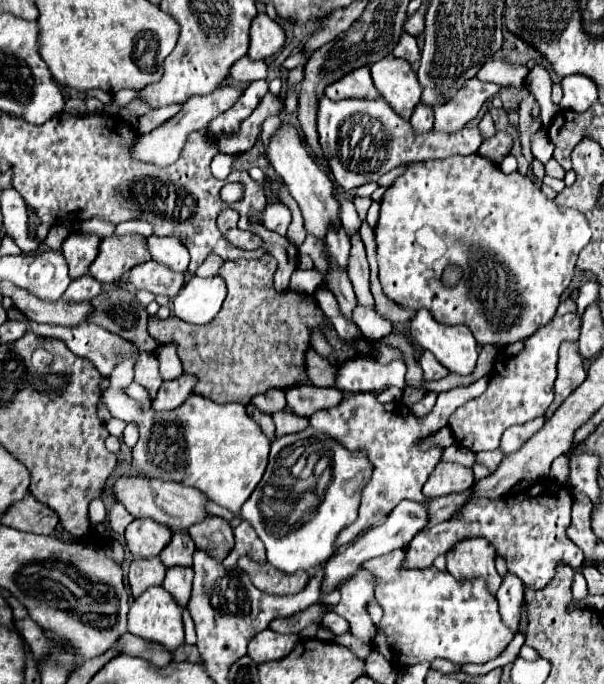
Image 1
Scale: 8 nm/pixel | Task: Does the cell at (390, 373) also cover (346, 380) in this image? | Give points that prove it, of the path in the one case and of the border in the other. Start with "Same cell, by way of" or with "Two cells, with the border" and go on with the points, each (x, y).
Same cell, by way of (347, 379)

